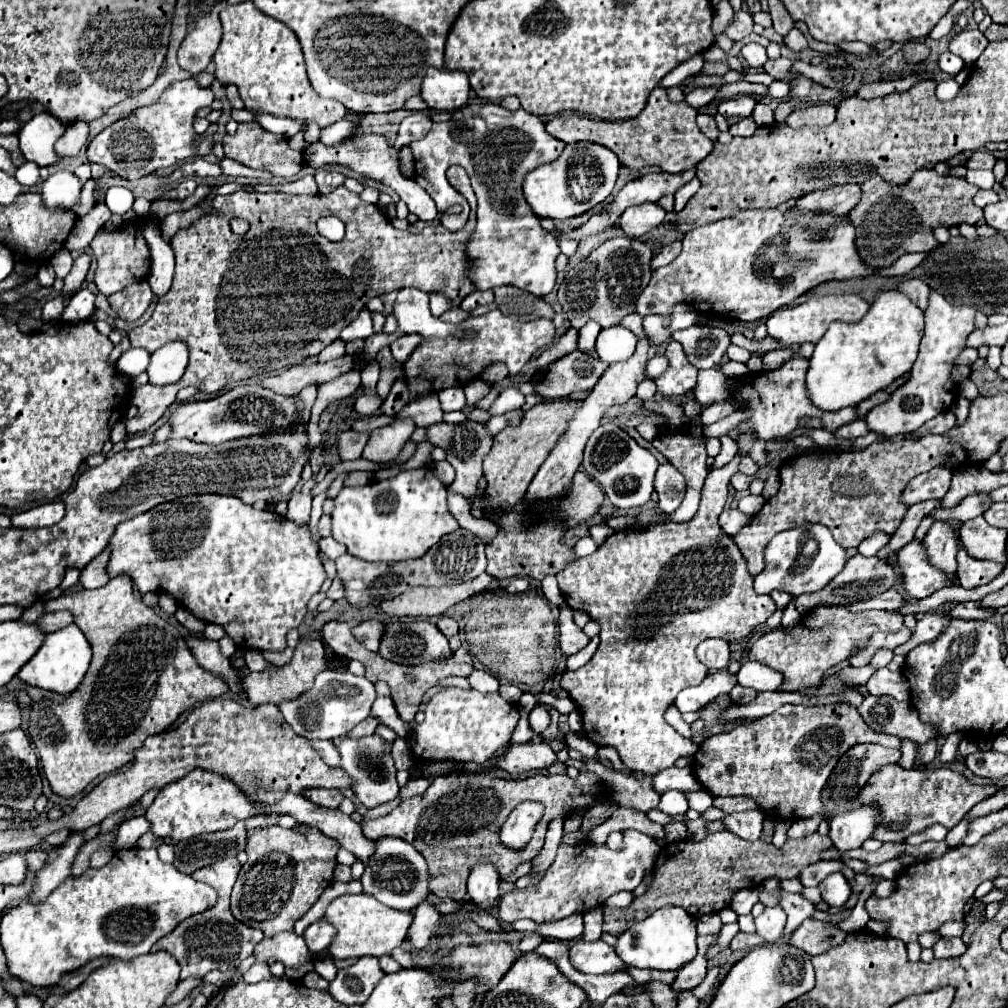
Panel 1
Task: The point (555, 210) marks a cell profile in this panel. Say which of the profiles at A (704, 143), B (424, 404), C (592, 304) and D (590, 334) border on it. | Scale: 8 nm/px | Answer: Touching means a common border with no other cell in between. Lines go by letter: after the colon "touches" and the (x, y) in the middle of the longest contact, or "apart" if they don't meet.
A: touches (600, 145)
B: apart
C: apart
D: apart

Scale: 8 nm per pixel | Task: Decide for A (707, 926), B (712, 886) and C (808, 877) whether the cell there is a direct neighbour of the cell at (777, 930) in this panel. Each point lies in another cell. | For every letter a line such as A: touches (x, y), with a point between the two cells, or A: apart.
A: apart
B: apart
C: apart

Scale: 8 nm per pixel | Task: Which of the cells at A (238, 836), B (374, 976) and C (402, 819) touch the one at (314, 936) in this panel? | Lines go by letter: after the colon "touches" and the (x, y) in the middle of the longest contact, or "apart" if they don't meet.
A: apart
B: apart
C: apart

